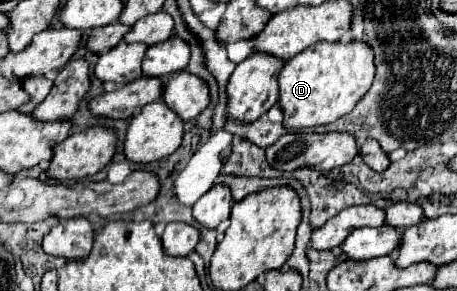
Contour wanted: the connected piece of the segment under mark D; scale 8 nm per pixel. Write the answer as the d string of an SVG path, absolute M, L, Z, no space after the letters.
M320 41L286 61L278 75L278 105L282 109L282 125L286 129L306 129L334 123L354 109L366 95L374 79L374 53L366 43Z

